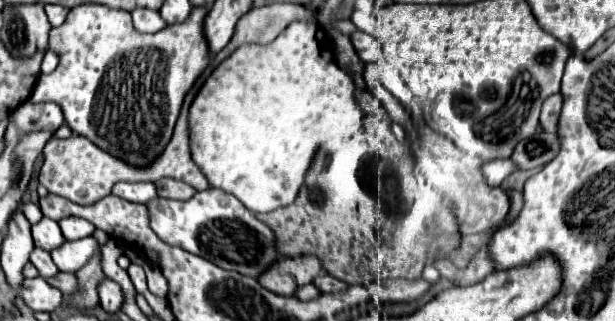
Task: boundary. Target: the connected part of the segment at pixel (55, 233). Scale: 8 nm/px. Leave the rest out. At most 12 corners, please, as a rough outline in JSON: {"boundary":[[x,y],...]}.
{"boundary":[[42,217],[32,225],[36,247],[54,251],[66,243],[58,223]]}

